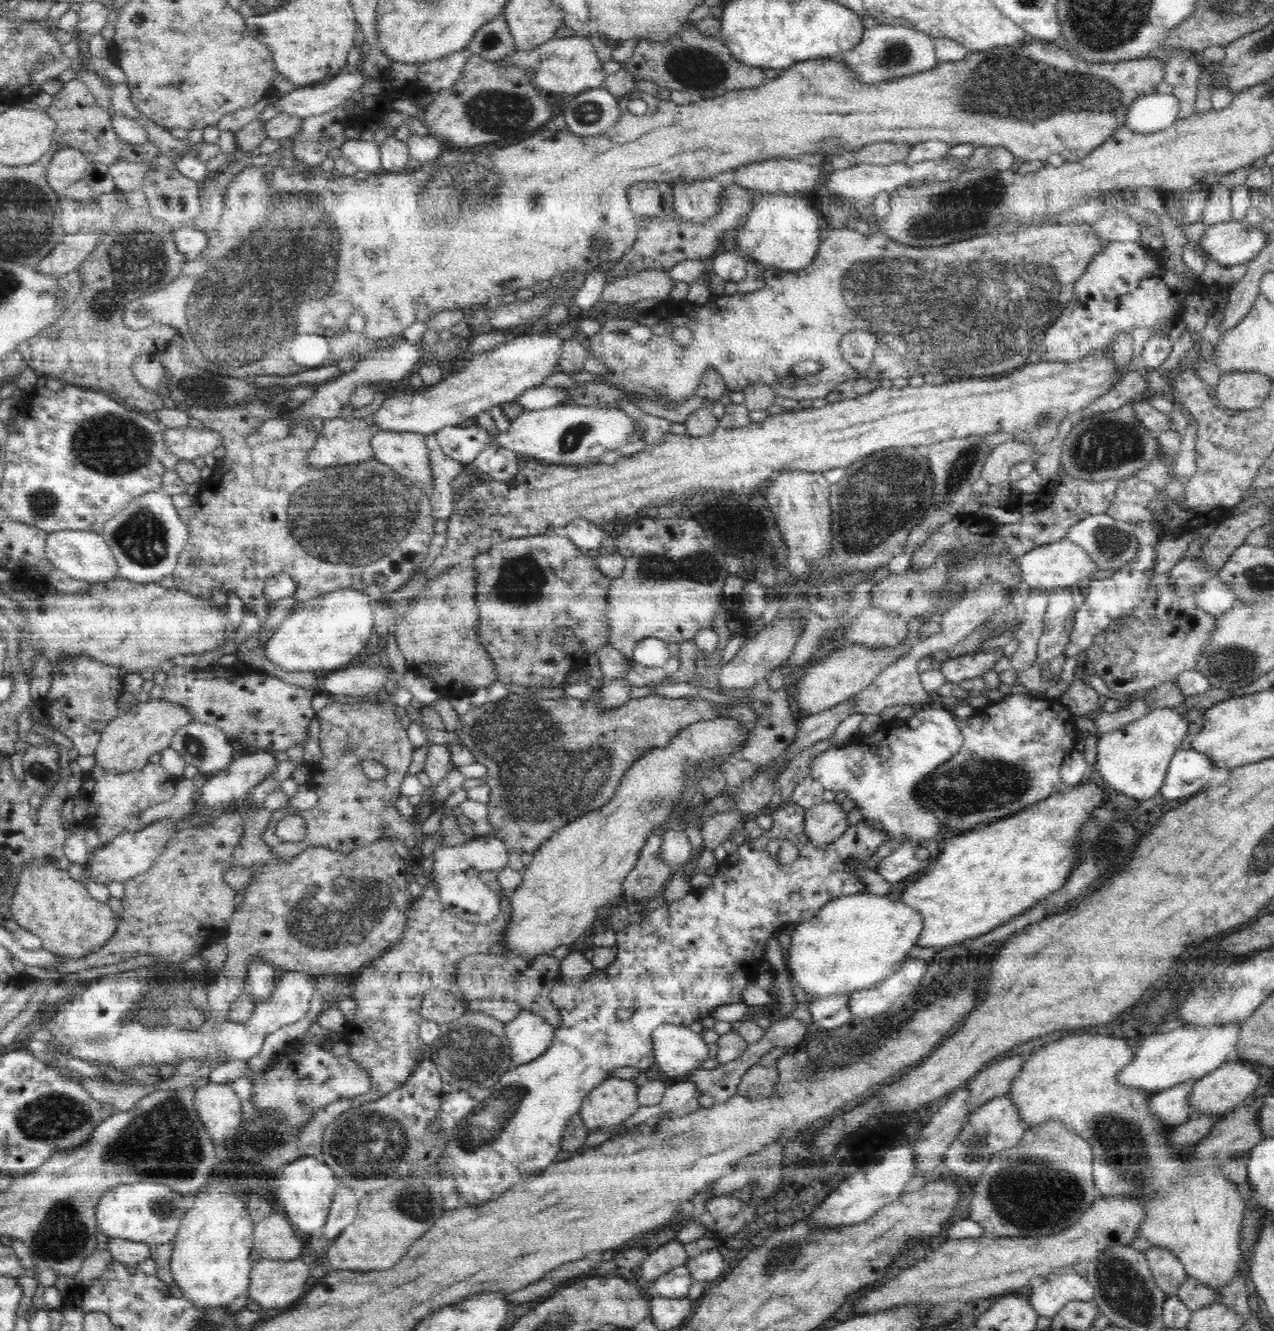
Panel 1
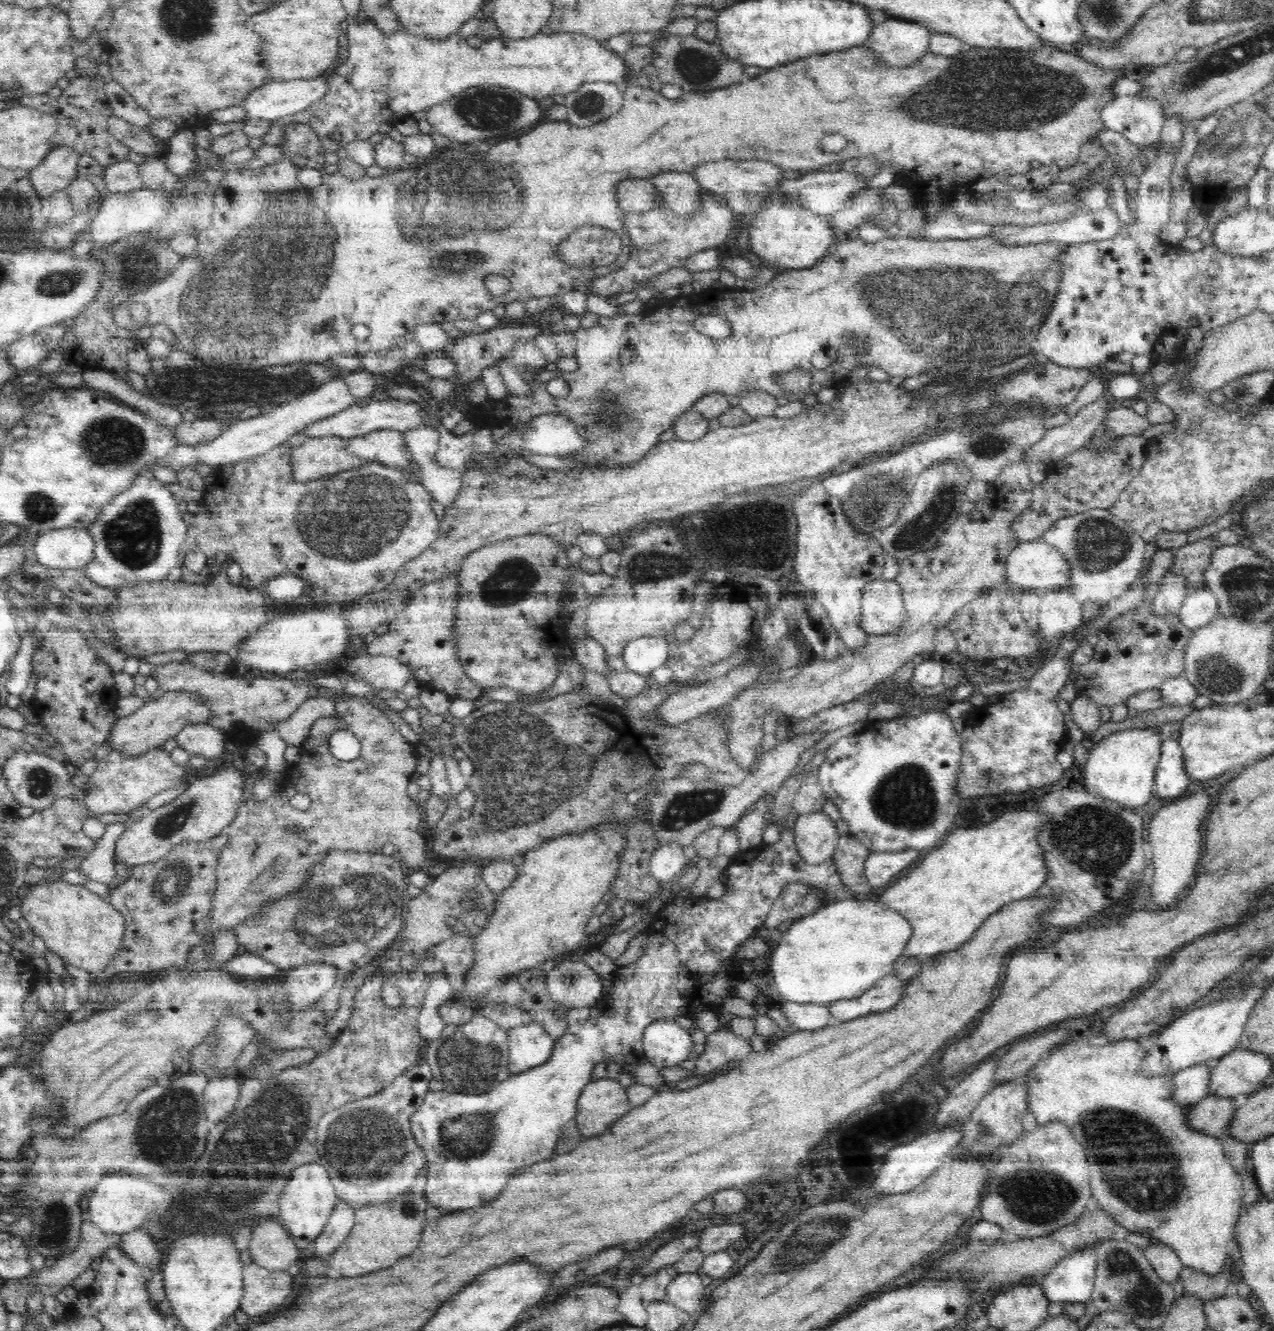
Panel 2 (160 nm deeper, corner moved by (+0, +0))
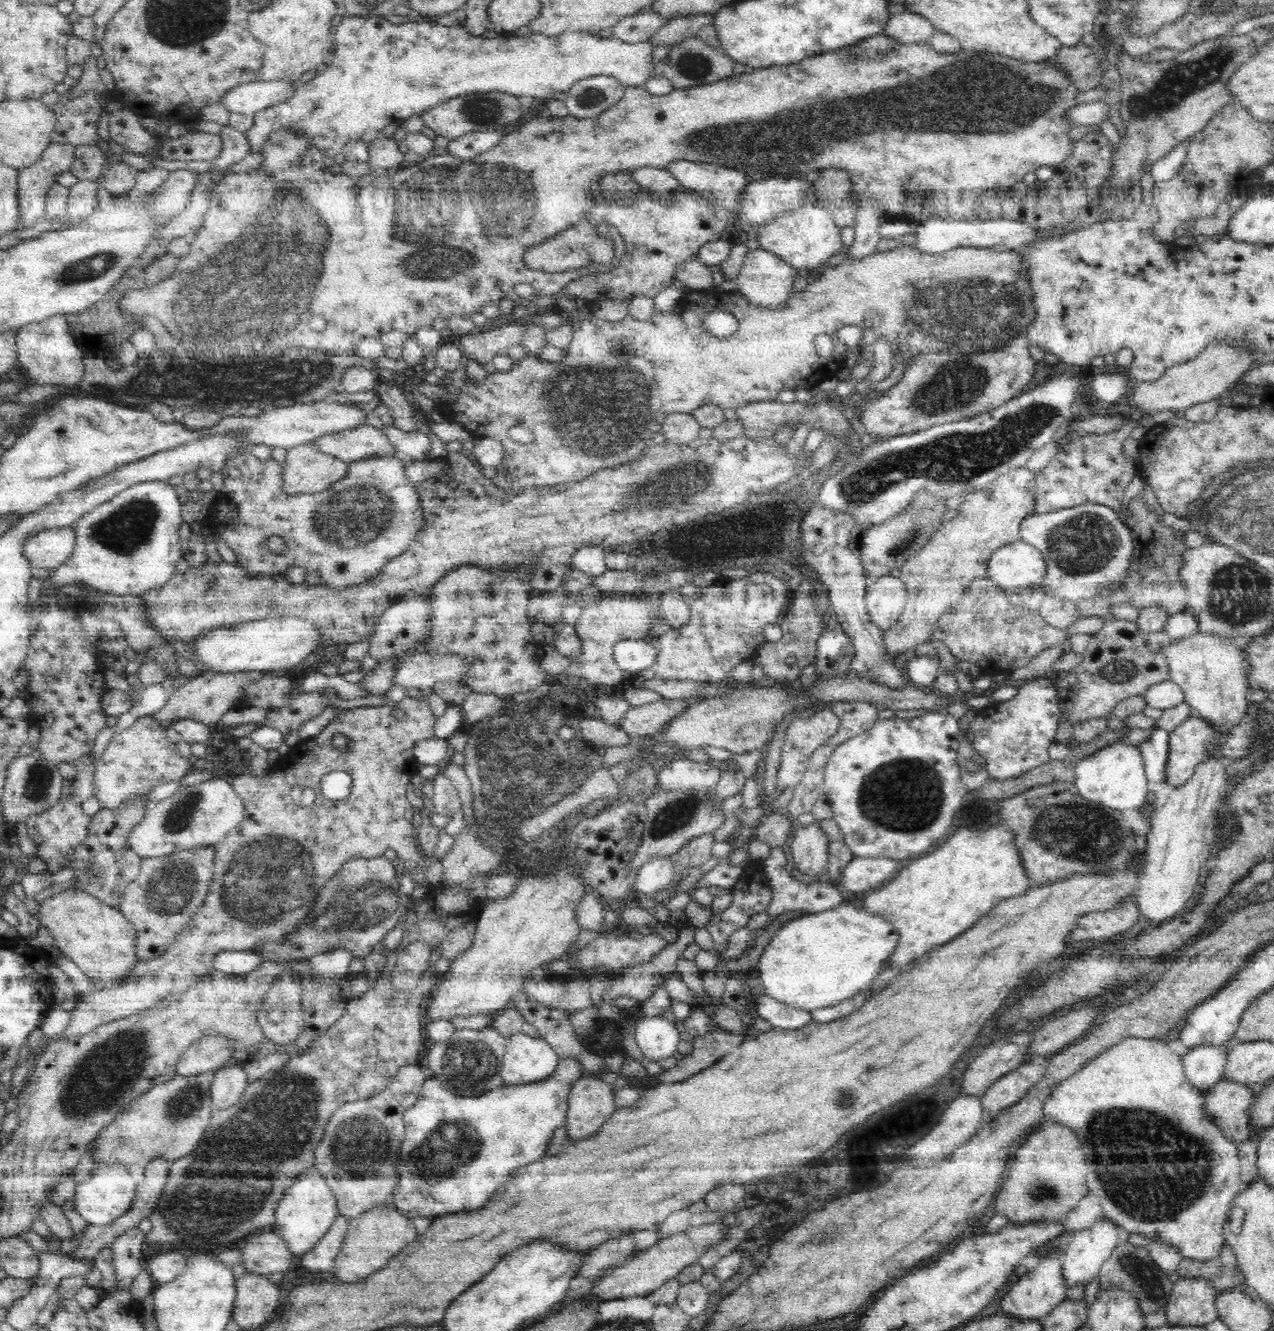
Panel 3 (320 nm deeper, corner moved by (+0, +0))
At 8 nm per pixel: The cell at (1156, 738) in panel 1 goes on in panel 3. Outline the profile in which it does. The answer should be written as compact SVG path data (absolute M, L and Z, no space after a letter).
M1120 741L1097 750L1075 766L1074 783L1078 792L1092 802L1104 804L1114 810L1126 810L1122 812L1124 819L1137 836L1143 836L1136 841L1137 844L1144 842L1150 827L1147 819L1132 808L1146 804L1148 781L1142 757L1140 757L1139 746L1128 745Z

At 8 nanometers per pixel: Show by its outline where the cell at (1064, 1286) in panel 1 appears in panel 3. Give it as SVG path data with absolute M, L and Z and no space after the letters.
M1106 1216L1090 1228L1072 1231L1062 1238L1057 1247L1062 1251L1062 1275L1064 1275L1066 1286L1087 1285L1092 1282L1096 1276L1099 1276L1102 1264L1110 1258L1110 1254L1114 1252L1115 1246L1121 1239L1123 1239L1121 1229Z

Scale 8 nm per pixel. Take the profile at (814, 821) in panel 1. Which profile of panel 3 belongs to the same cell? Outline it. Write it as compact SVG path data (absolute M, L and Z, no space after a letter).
M814 822L811 825L795 824L791 827L792 864L806 876L823 876L828 866L828 837Z

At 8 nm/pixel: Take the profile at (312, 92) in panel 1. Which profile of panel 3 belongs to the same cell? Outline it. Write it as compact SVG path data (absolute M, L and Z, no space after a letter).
M254 81L231 88L217 103L232 113L252 116L255 112L284 102L296 87L292 81Z

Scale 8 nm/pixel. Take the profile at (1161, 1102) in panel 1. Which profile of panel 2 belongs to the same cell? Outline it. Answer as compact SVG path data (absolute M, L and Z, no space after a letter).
M1212 1063L1193 1064L1173 1075L1172 1099L1185 1108L1191 1108L1208 1096Z

